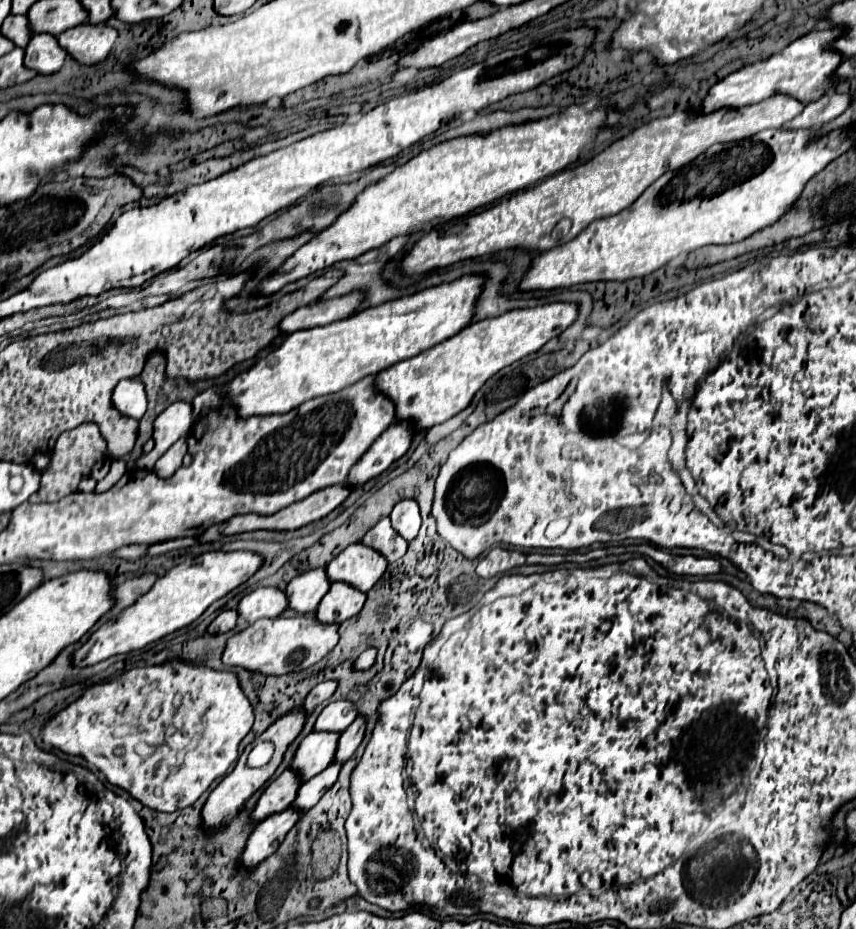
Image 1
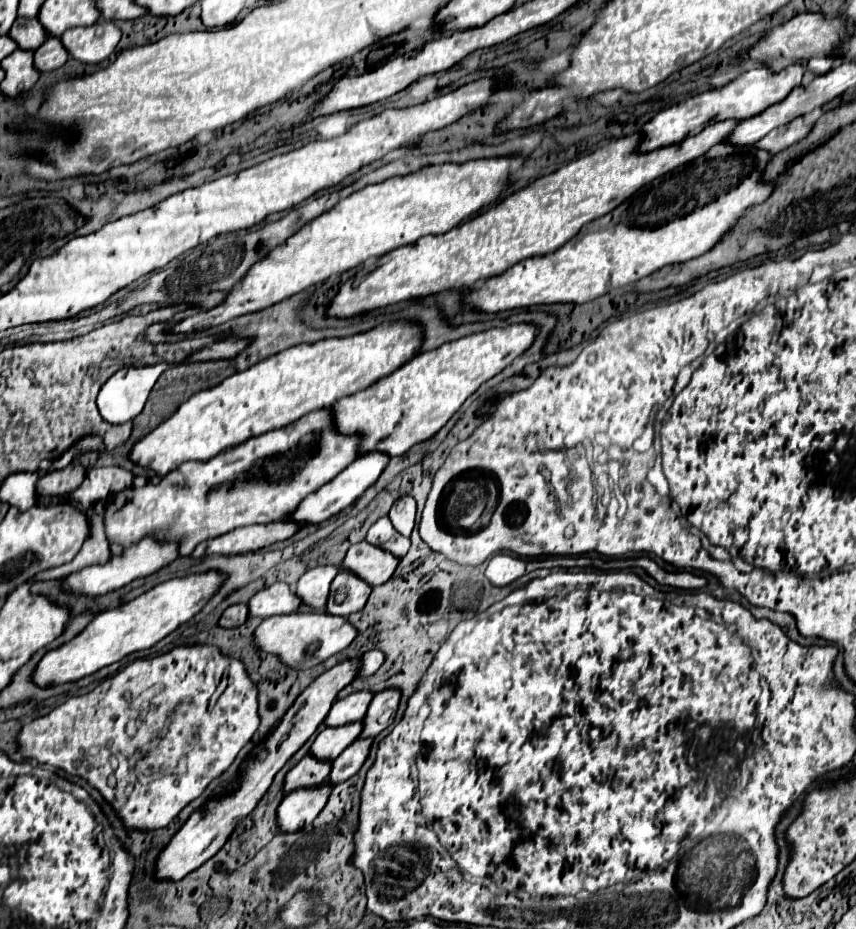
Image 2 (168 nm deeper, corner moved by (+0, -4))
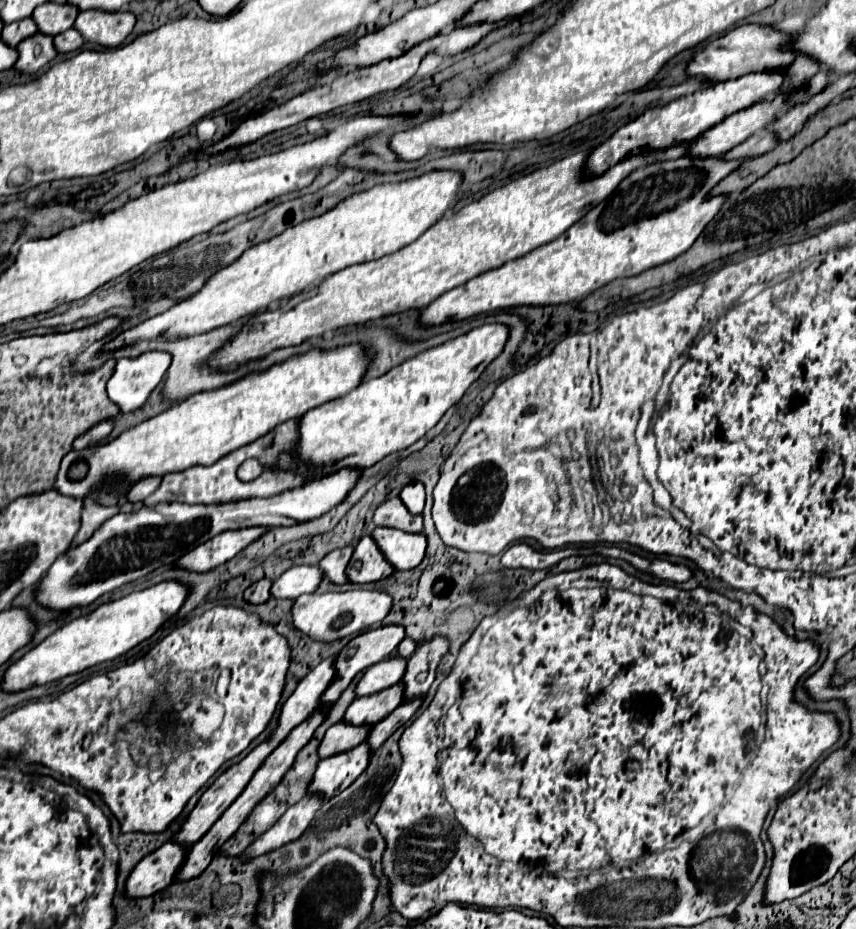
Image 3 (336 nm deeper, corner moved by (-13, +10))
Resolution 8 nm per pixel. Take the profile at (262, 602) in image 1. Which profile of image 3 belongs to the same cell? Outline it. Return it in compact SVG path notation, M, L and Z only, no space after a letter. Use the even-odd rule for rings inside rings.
M293 566L273 582L271 594L275 598L299 598L301 594L315 592L323 580L319 566Z

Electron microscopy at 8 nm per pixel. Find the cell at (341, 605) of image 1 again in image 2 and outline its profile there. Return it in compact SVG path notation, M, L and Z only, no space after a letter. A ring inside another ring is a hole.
M338 572L330 589L326 612L332 616L350 616L350 614L362 610L370 596L370 590L372 590L370 586L366 586L366 582L362 582L360 578L354 578L354 574L346 574L346 572ZM342 586L346 588L346 598L342 602L336 602L334 592Z

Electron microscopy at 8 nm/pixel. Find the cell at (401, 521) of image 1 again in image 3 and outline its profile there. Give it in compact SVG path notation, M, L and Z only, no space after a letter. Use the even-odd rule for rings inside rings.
M409 482L399 498L403 500L403 504L407 506L407 510L415 512L415 514L421 514L423 512L423 506L425 506L425 488L421 482Z

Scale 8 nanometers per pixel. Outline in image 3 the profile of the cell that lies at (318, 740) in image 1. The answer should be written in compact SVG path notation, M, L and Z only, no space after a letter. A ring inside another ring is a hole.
M393 684L379 694L355 698L347 708L345 720L351 720L351 724L377 724L403 702L403 692L403 684Z

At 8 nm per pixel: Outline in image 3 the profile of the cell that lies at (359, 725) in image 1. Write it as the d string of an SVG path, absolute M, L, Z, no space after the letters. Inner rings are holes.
M433 636L415 650L415 654L407 660L407 672L401 680L405 684L405 700L415 694L427 694L429 686L435 680L437 666L447 652L449 652L447 636Z

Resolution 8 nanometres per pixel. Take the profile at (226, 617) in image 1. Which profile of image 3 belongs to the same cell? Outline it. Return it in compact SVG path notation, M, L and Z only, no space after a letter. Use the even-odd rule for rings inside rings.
M263 578L263 580L255 582L255 584L251 584L251 586L245 590L245 600L251 602L251 604L263 604L263 602L267 602L271 584L273 584L273 582L271 582L269 578Z

